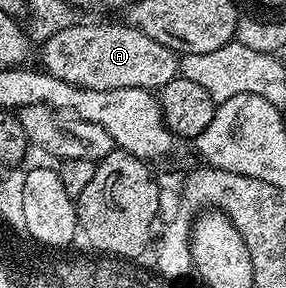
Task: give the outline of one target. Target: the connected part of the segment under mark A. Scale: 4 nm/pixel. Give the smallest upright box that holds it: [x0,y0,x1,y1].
[41,21,179,93]

